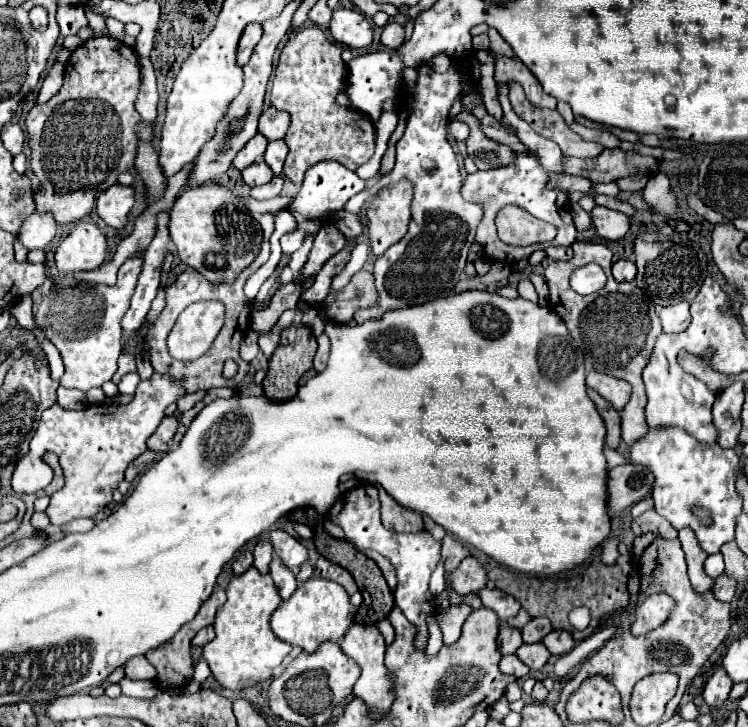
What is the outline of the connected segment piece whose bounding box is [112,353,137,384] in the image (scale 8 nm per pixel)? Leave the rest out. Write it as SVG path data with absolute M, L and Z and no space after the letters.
M122 353L118 359L118 368L114 376L112 376L112 382L118 384L122 376L127 373L136 372L136 360L133 355Z

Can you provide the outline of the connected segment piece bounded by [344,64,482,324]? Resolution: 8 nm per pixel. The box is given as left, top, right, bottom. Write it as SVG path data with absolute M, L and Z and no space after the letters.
M428 64L418 67L418 78L416 78L416 88L408 94L400 94L400 98L404 98L404 106L408 110L408 118L406 118L406 130L404 136L398 140L396 144L396 166L388 176L382 176L372 188L356 194L344 208L348 212L358 212L364 208L364 202L370 202L372 196L392 184L398 182L402 178L408 178L414 182L414 200L412 200L412 220L408 226L408 232L404 236L404 240L396 242L392 248L388 248L388 252L384 252L384 256L380 256L374 262L374 278L376 278L376 290L378 290L378 300L372 308L364 308L360 312L354 314L356 322L362 324L370 318L380 318L386 310L394 310L394 308L406 308L406 306L414 306L414 304L424 304L436 298L444 298L450 296L456 282L460 280L464 266L466 266L466 256L468 250L474 242L476 236L476 226L482 218L480 206L462 200L460 196L460 166L458 166L458 158L450 146L450 142L446 140L446 118L448 118L448 108L452 104L452 100L456 96L460 96L460 86L458 86L458 72L454 68L450 68L446 74L434 72Z

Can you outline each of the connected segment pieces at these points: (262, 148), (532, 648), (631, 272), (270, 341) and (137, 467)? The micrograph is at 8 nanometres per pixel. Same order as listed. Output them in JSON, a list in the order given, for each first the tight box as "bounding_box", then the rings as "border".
[{"bounding_box":[232,132,268,170],"border":[[[258,132],[258,134],[256,134],[252,140],[248,140],[248,144],[236,154],[236,158],[234,158],[232,164],[234,164],[238,170],[244,170],[246,166],[250,166],[250,164],[262,160],[262,156],[264,156],[264,152],[266,152],[266,144],[268,144],[266,136]]]},{"bounding_box":[516,642,550,670],"border":[[[536,642],[536,644],[522,644],[516,652],[516,656],[532,670],[540,670],[546,660],[550,658],[550,652],[546,650],[546,646],[542,642]]]},{"bounding_box":[612,258,636,282],"border":[[[618,258],[614,264],[612,264],[612,274],[618,282],[630,282],[634,280],[636,276],[636,264],[630,262],[630,260],[624,260],[624,258]]]},{"bounding_box":[258,332,286,359],"border":[[[272,332],[259,334],[258,345],[267,359],[271,357],[280,342],[286,344],[286,340],[280,336],[281,332],[278,334]]]},{"bounding_box":[126,450,156,482],"border":[[[146,450],[144,454],[140,454],[140,458],[136,458],[136,460],[130,464],[130,468],[126,470],[126,480],[132,482],[136,476],[144,474],[154,460],[156,460],[156,452],[152,452],[152,450]]]}]

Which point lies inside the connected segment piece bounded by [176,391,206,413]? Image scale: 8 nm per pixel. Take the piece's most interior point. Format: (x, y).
(187, 402)

